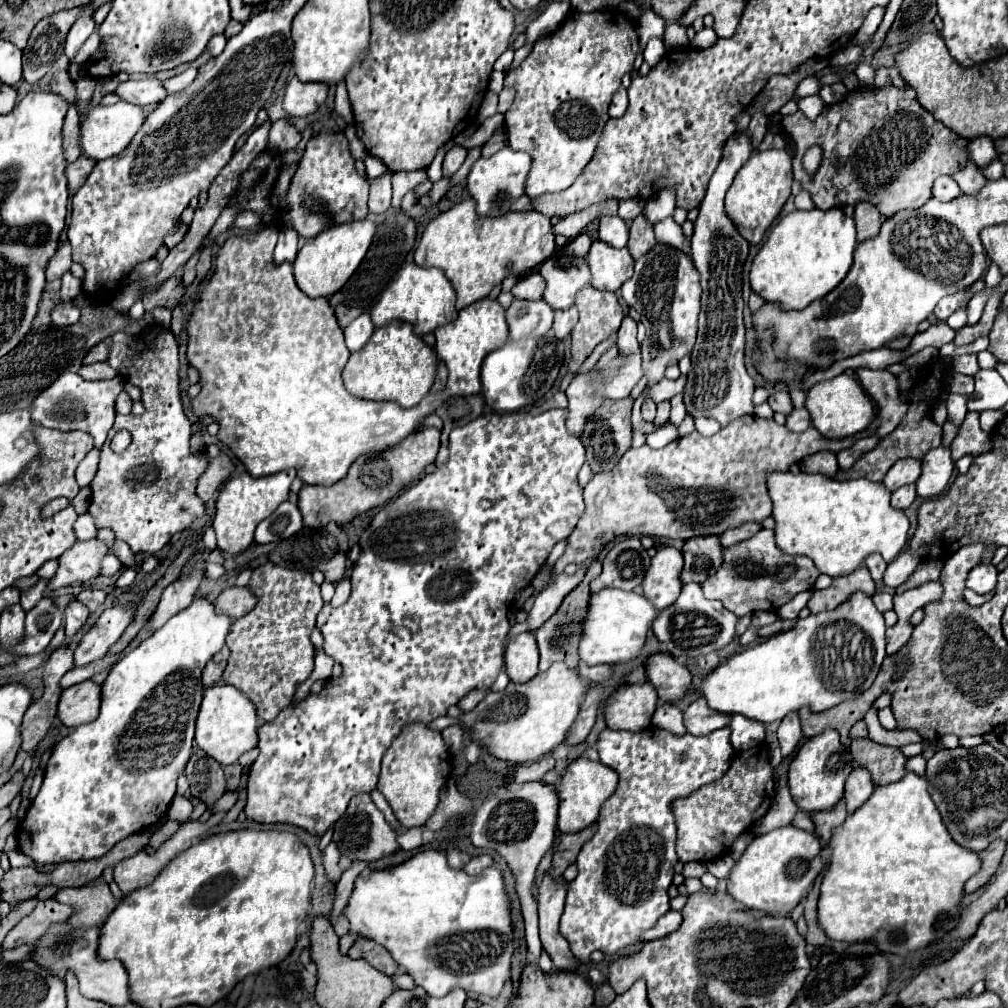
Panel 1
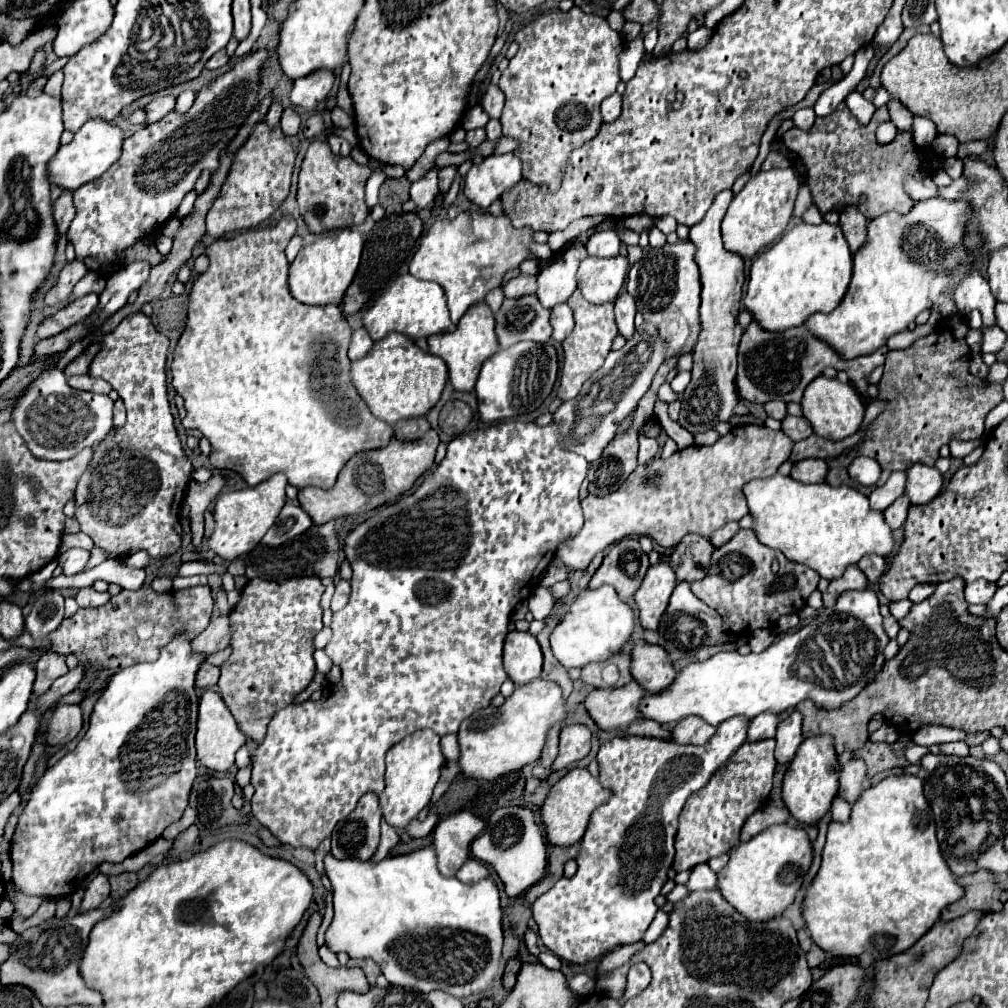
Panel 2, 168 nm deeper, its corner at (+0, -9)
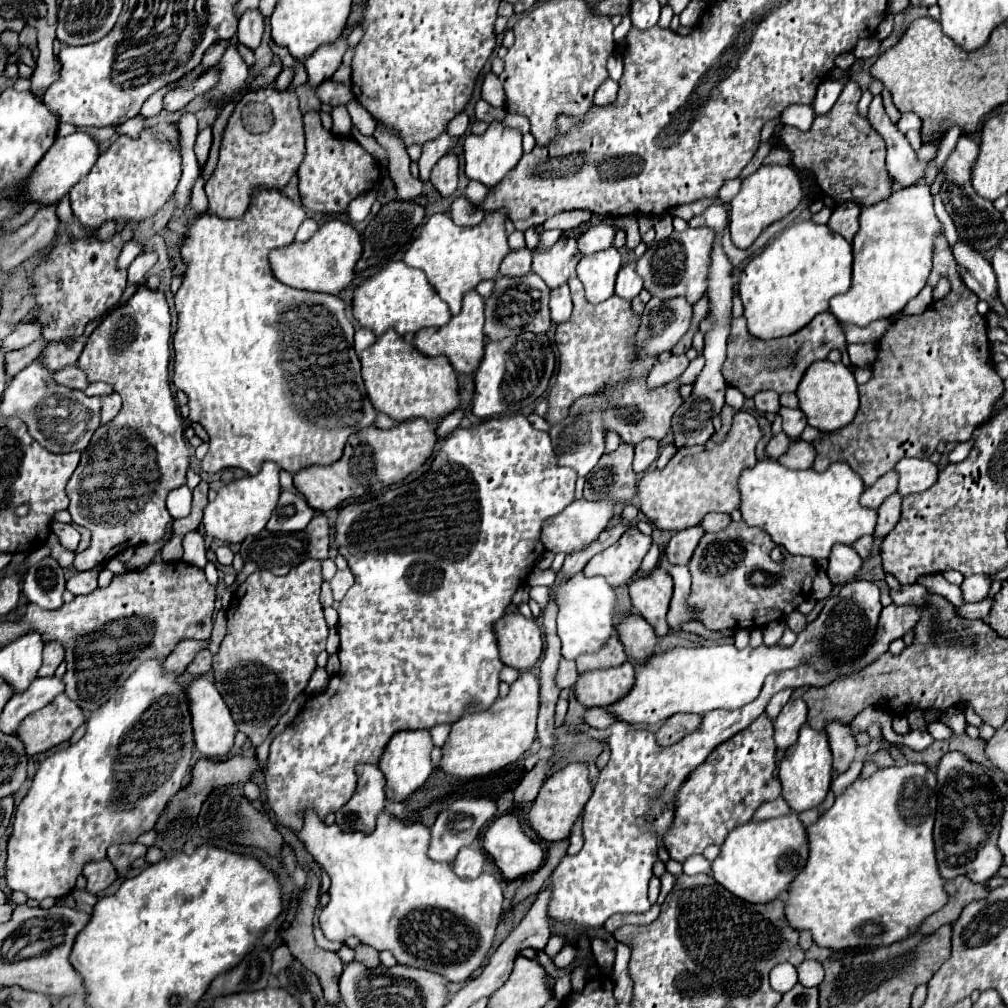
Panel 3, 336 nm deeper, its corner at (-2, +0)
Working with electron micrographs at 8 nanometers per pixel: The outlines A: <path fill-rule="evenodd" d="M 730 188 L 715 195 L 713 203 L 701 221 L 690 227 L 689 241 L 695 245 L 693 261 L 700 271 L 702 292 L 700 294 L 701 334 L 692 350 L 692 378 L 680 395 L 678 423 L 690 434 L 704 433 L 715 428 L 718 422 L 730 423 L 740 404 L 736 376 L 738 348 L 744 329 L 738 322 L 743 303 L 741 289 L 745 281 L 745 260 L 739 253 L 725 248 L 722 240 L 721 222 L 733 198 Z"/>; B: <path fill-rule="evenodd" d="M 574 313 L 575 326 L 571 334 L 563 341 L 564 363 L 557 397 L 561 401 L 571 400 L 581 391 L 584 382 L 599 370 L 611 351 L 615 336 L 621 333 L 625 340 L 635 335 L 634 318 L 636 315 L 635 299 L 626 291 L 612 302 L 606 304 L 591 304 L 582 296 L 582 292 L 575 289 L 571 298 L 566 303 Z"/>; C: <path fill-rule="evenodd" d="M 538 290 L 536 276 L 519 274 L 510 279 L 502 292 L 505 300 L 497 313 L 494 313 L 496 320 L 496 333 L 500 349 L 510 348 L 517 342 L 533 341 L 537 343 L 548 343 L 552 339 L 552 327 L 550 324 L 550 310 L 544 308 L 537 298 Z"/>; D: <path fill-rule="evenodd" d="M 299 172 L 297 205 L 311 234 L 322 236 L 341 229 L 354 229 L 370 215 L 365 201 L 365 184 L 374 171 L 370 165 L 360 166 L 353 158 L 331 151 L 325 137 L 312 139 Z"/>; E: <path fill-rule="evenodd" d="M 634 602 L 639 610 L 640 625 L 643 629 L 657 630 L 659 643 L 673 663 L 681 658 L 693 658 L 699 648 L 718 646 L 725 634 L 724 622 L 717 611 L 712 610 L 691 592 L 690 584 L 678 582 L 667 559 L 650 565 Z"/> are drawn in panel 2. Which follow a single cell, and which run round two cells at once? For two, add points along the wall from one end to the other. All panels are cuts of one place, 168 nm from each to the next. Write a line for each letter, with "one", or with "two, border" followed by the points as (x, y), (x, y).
A: one
B: two, border (614, 303), (614, 318), (620, 332)
C: two, border (535, 295), (530, 294), (514, 298), (505, 297)
D: one
E: two, border (678, 582), (669, 596), (669, 601), (660, 617), (658, 630)

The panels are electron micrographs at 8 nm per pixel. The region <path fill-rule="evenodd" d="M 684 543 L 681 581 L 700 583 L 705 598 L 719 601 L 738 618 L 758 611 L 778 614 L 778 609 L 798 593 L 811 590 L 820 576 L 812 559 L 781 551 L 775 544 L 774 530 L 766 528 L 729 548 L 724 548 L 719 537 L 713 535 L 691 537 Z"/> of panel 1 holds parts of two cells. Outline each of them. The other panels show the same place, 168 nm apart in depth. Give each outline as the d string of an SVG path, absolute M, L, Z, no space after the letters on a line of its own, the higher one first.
M762 528L752 537L723 548L721 567L702 581L701 588L705 598L719 601L739 618L758 611L778 614L778 609L798 593L811 590L819 576L812 559L784 553L775 544L774 530Z
M706 535L691 537L685 540L683 554L683 570L681 581L702 584L707 577L712 577L722 565L723 546L718 536Z

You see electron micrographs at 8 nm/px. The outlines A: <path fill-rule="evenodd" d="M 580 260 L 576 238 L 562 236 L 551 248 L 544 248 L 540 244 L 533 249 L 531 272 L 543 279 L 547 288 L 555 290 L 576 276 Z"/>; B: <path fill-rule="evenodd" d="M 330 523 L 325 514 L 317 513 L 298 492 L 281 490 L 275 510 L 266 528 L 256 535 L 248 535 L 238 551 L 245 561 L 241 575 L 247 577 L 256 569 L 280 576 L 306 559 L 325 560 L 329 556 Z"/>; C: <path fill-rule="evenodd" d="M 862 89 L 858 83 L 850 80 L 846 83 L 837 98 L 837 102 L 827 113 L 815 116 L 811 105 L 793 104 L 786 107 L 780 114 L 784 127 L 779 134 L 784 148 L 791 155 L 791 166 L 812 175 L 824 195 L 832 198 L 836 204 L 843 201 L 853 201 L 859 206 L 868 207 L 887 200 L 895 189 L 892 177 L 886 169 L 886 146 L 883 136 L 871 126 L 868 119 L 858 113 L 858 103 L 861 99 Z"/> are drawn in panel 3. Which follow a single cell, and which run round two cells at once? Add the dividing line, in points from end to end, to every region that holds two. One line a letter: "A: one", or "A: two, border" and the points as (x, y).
A: one
B: two, border (317, 513), (304, 527), (295, 531), (271, 531), (265, 528)
C: two, border (816, 116), (807, 130), (803, 131), (789, 125), (784, 126)

